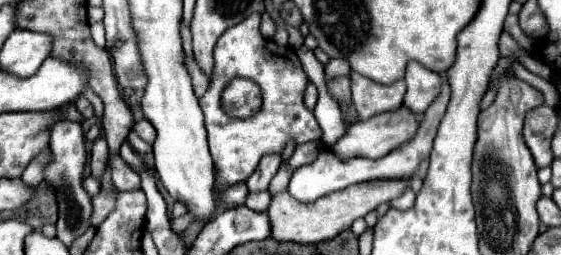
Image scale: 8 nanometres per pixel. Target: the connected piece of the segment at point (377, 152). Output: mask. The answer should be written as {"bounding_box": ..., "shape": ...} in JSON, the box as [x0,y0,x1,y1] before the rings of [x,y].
{"bounding_box":[329,106,423,160],"shape":[[[401,106],[393,112],[383,112],[383,114],[377,114],[365,122],[361,120],[355,120],[353,124],[347,126],[347,132],[329,148],[337,158],[341,160],[349,160],[349,158],[355,158],[355,156],[363,156],[363,158],[381,158],[385,154],[389,154],[393,148],[397,148],[401,142],[407,142],[413,138],[419,122],[421,122],[423,116],[417,116],[413,114],[409,108]]]}

